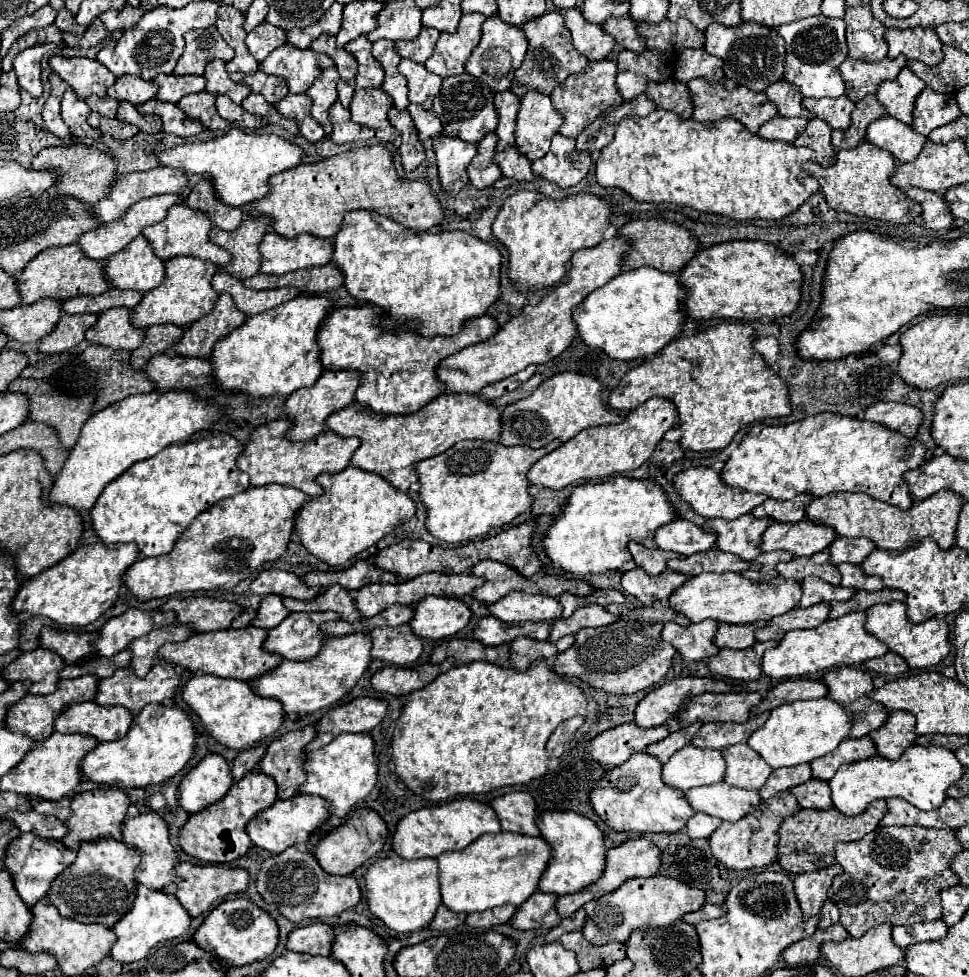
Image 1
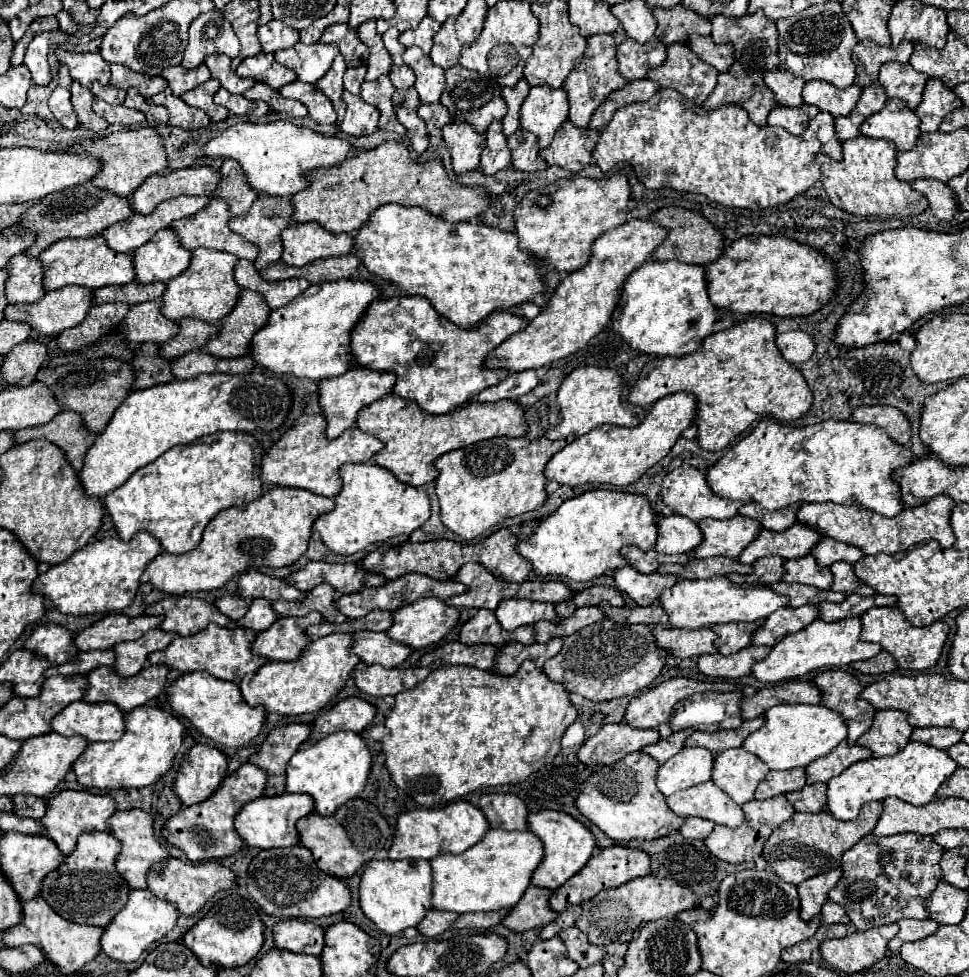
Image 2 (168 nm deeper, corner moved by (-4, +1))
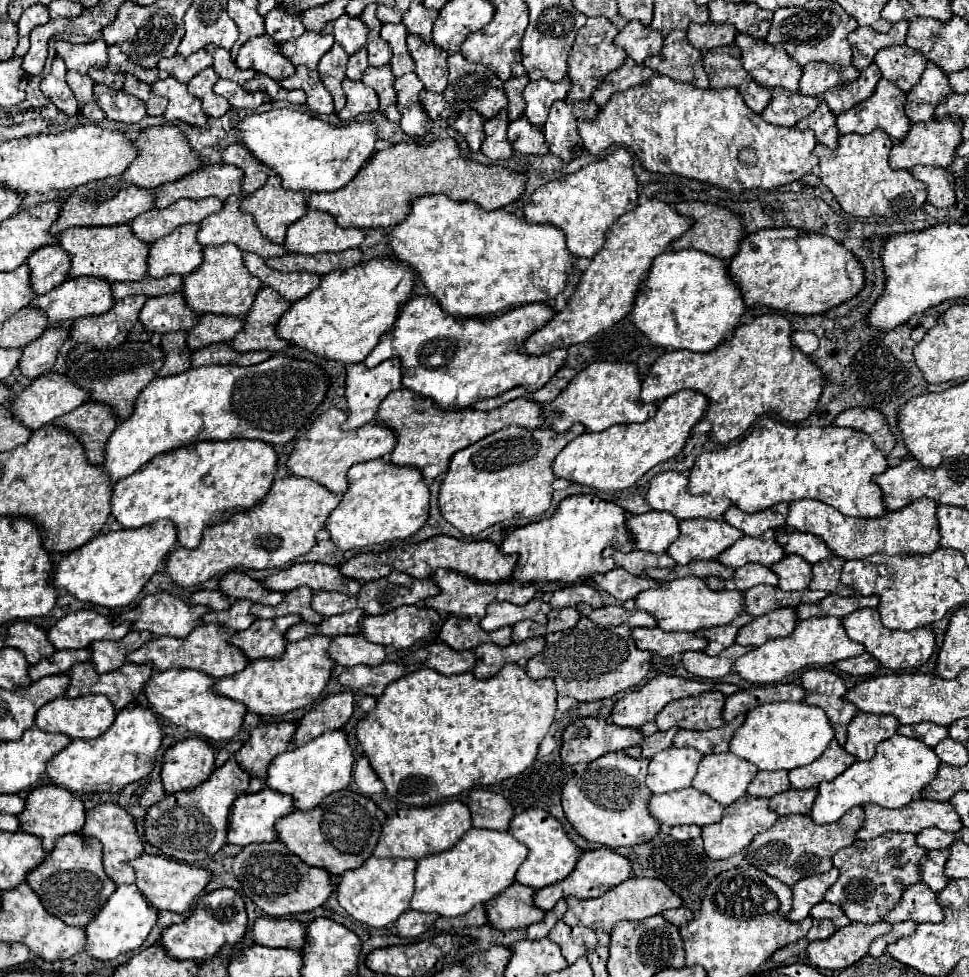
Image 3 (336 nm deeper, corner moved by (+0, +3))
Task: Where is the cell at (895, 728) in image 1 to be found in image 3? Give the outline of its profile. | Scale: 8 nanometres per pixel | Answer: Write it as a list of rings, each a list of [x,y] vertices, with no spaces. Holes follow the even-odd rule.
[[[858,712],[848,724],[848,742],[844,748],[858,760],[870,760],[876,754],[876,746],[890,740],[898,726],[898,720],[890,714]]]

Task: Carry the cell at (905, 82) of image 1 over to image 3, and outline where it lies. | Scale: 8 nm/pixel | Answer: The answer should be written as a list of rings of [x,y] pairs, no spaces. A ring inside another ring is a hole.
[[[898,46],[898,48],[882,48],[876,56],[874,56],[876,66],[880,68],[882,76],[886,80],[890,80],[894,86],[898,86],[902,92],[910,92],[924,68],[926,68],[926,60],[922,60],[922,56],[910,52],[908,46]]]

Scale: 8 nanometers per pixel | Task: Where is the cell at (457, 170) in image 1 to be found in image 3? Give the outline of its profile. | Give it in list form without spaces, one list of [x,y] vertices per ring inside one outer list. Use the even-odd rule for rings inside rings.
[[[464,110],[460,112],[460,116],[456,120],[450,120],[450,128],[454,128],[458,134],[462,134],[462,138],[468,142],[472,152],[478,152],[482,146],[482,128],[484,120],[478,118],[478,112],[474,110]]]

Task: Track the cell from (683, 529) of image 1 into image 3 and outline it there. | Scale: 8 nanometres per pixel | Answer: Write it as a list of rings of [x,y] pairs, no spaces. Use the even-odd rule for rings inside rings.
[[[646,512],[628,518],[628,530],[634,538],[634,548],[642,552],[662,554],[680,536],[680,520],[668,512]]]

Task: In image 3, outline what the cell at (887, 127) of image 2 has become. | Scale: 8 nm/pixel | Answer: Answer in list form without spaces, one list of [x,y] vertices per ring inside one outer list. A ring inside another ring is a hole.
[[[880,80],[876,90],[876,94],[870,96],[870,100],[858,104],[856,108],[852,108],[850,112],[844,112],[842,116],[836,118],[836,126],[840,134],[870,134],[874,128],[884,130],[892,140],[900,142],[902,138],[906,138],[906,132],[910,130],[910,118],[904,112],[904,104],[906,104],[906,94],[896,88],[894,84],[890,84],[888,80]]]

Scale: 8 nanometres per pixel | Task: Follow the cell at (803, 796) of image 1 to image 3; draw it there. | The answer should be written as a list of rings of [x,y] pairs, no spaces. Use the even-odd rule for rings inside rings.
[[[816,788],[810,790],[786,790],[778,796],[774,796],[770,800],[770,808],[778,814],[778,816],[788,816],[788,814],[810,814],[812,804],[818,796]]]

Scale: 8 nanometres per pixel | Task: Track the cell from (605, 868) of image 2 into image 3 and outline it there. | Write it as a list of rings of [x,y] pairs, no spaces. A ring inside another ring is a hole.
[[[608,848],[584,852],[584,854],[580,856],[580,860],[578,860],[574,872],[572,872],[566,880],[558,882],[558,884],[554,884],[554,886],[550,886],[550,888],[540,888],[540,890],[536,892],[534,904],[536,904],[538,908],[542,908],[542,910],[550,910],[550,908],[556,906],[556,902],[558,902],[560,898],[568,898],[568,896],[582,898],[582,900],[586,900],[586,898],[598,898],[598,896],[602,896],[604,892],[608,892],[610,888],[622,884],[622,882],[628,880],[628,878],[630,878],[630,860],[626,860],[622,854],[616,854],[614,850],[608,850]]]

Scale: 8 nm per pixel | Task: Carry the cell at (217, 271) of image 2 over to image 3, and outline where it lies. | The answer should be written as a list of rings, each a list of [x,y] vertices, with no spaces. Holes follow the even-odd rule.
[[[222,244],[222,246],[204,246],[204,260],[202,264],[184,276],[182,294],[186,300],[186,306],[194,310],[196,314],[222,314],[222,316],[244,316],[256,292],[260,290],[260,280],[250,276],[242,264],[242,252],[234,248],[234,244]]]

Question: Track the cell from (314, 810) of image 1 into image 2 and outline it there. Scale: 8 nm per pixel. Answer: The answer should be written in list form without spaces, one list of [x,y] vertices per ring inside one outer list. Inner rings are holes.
[[[282,794],[282,796],[260,796],[242,806],[240,814],[236,814],[234,826],[244,844],[254,848],[288,848],[298,844],[296,822],[314,812],[314,802],[308,794]]]

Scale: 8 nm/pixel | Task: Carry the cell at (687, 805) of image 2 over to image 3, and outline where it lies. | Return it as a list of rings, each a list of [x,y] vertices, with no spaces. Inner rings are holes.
[[[690,786],[684,790],[658,794],[650,798],[650,812],[662,824],[678,826],[678,824],[716,824],[724,816],[724,806],[712,800],[708,794]]]

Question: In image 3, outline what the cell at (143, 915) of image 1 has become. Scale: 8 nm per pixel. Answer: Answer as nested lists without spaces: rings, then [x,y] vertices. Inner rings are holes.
[[[136,884],[118,886],[116,892],[110,896],[102,912],[86,926],[86,952],[96,960],[114,960],[120,954],[138,950],[144,940],[148,938],[150,930],[158,920],[158,910],[146,900],[146,896],[136,888]]]

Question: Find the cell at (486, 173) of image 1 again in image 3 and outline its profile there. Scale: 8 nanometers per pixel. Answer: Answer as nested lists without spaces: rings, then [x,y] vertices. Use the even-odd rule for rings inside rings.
[[[500,112],[496,114],[494,118],[486,120],[484,124],[484,132],[486,132],[486,138],[482,142],[482,154],[496,162],[496,160],[508,160],[512,156],[512,150],[510,150],[510,144],[508,144],[508,138],[506,138],[506,128],[508,128],[508,120],[506,120],[506,112]]]

